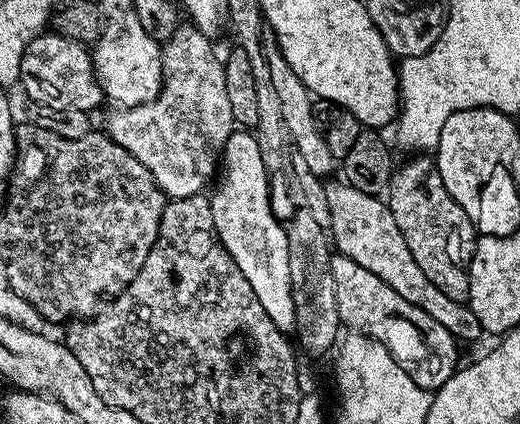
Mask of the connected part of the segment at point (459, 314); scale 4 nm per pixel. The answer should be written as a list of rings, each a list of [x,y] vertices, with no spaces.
[[[333,181],[325,183],[325,192],[329,210],[328,230],[333,231],[333,243],[337,246],[336,250],[340,254],[351,257],[351,261],[355,261],[355,265],[363,265],[363,269],[375,273],[375,277],[379,277],[379,281],[391,285],[391,289],[395,289],[395,293],[399,293],[399,297],[403,297],[403,301],[411,301],[411,305],[423,309],[423,313],[427,313],[427,317],[435,317],[435,321],[439,321],[439,325],[443,325],[443,329],[447,329],[447,333],[451,333],[454,339],[464,341],[464,339],[482,338],[483,332],[479,325],[479,317],[475,317],[472,309],[465,303],[451,301],[451,297],[447,297],[447,293],[443,293],[438,287],[431,285],[431,281],[427,281],[427,273],[423,273],[423,269],[419,269],[419,265],[415,265],[415,257],[411,257],[411,249],[407,249],[407,241],[403,241],[403,233],[399,233],[399,225],[395,225],[395,217],[391,213],[388,202],[376,195],[359,193],[359,189],[355,189],[347,182],[331,182]]]

